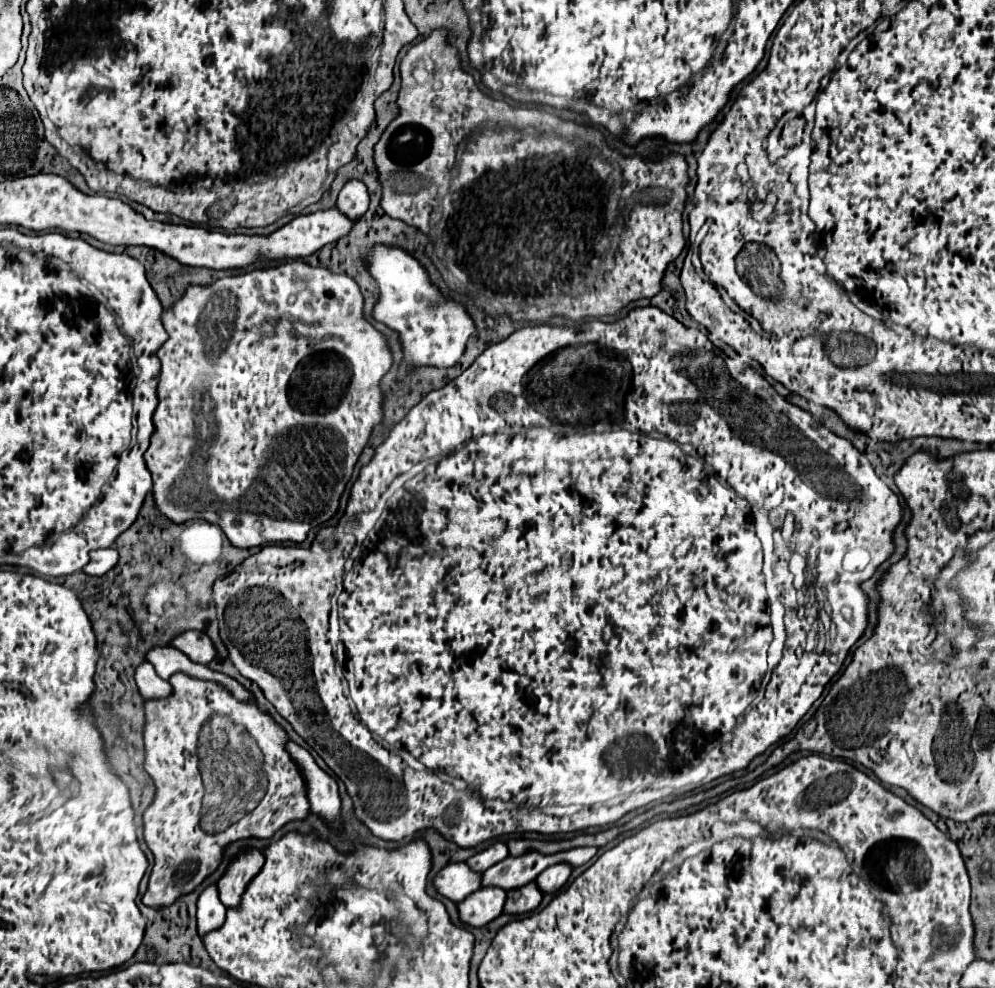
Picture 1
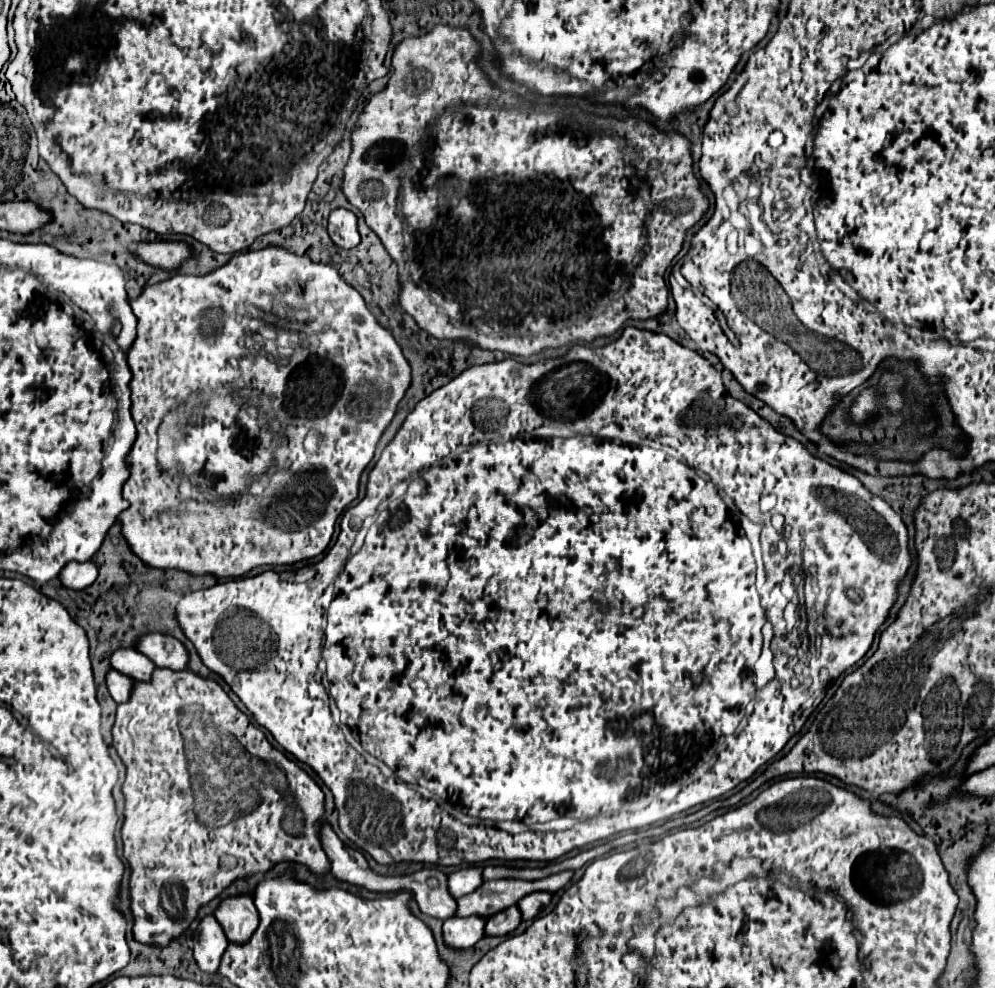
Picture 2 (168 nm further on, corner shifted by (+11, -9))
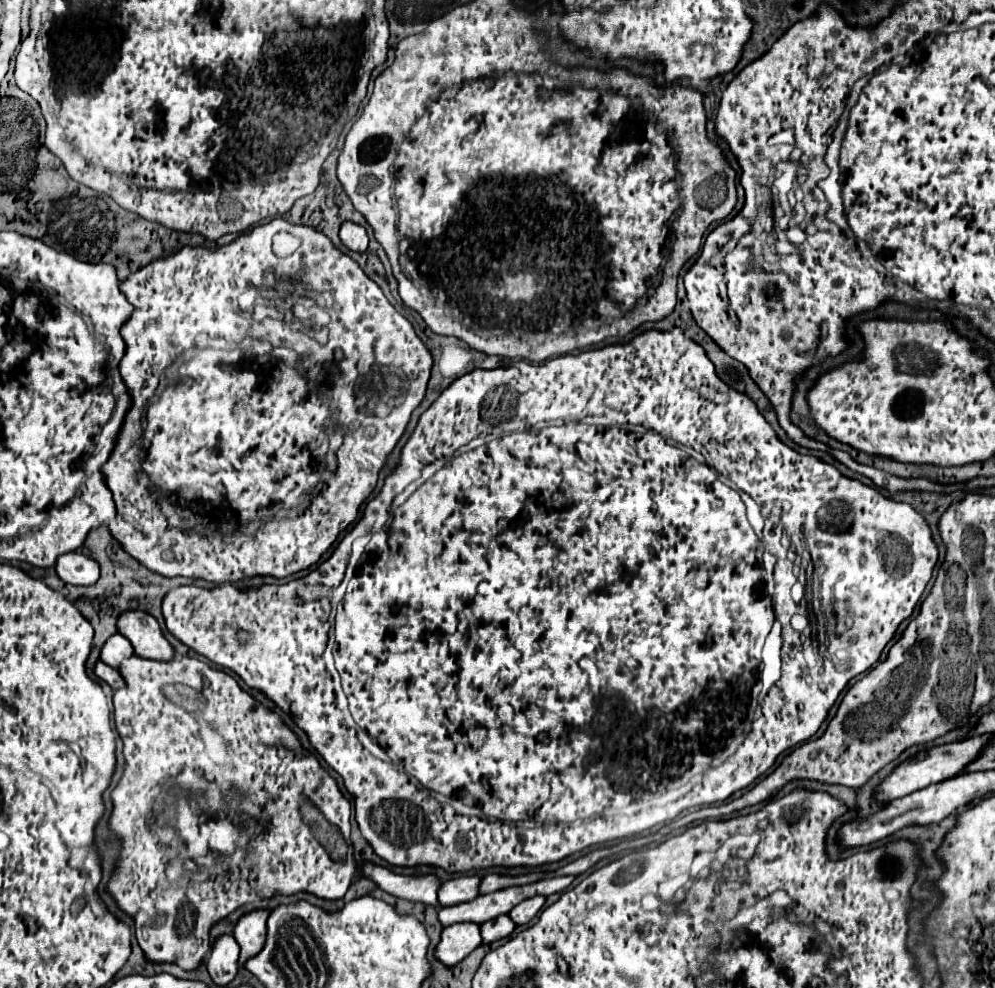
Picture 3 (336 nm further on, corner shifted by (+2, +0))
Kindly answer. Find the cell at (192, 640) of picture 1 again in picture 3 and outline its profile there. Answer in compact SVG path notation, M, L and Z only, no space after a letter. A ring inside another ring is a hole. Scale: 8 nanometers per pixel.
M123 611L117 617L117 633L129 639L139 657L157 661L173 659L173 647L167 643L159 623L145 611Z

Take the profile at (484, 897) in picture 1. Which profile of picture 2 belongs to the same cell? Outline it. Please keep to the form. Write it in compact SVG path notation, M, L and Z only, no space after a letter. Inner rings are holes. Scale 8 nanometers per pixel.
M452 916L444 922L444 942L454 948L470 948L484 936L482 916Z

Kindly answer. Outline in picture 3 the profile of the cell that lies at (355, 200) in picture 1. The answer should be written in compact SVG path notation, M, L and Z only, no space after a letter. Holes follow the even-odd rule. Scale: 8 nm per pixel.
M343 223L339 237L341 237L341 241L345 243L347 249L357 251L357 253L367 251L369 239L367 239L367 233L365 233L365 229L363 229L361 225L355 225L355 223Z

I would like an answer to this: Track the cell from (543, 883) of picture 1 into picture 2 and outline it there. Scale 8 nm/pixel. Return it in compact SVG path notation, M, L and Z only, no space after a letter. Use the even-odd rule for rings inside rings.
M532 892L532 894L526 894L526 898L522 898L518 902L518 908L524 916L524 920L528 918L536 918L552 900L552 894L550 892Z

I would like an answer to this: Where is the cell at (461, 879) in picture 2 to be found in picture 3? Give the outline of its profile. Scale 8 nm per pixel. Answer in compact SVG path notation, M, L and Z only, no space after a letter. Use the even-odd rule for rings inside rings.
M467 875L445 881L439 889L439 903L441 903L439 907L453 907L469 899L475 899L479 881L481 881L479 877L467 877Z

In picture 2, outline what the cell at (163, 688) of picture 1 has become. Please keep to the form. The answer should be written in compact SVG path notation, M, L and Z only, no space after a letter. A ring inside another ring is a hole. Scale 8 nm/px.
M116 670L108 672L108 676L106 676L106 684L108 684L110 696L112 696L118 704L126 702L126 700L130 698L130 692L134 690L134 680L132 680L130 676L122 676L122 674L116 672Z

